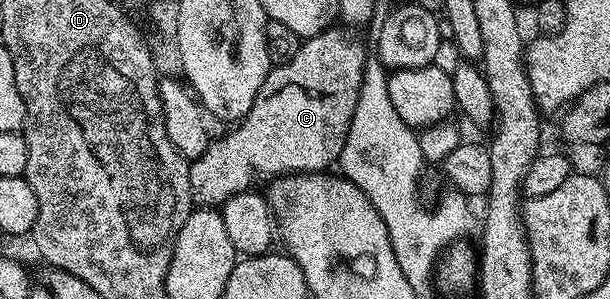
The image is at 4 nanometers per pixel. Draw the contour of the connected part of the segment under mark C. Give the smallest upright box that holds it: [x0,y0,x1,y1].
[188,27,368,207]

